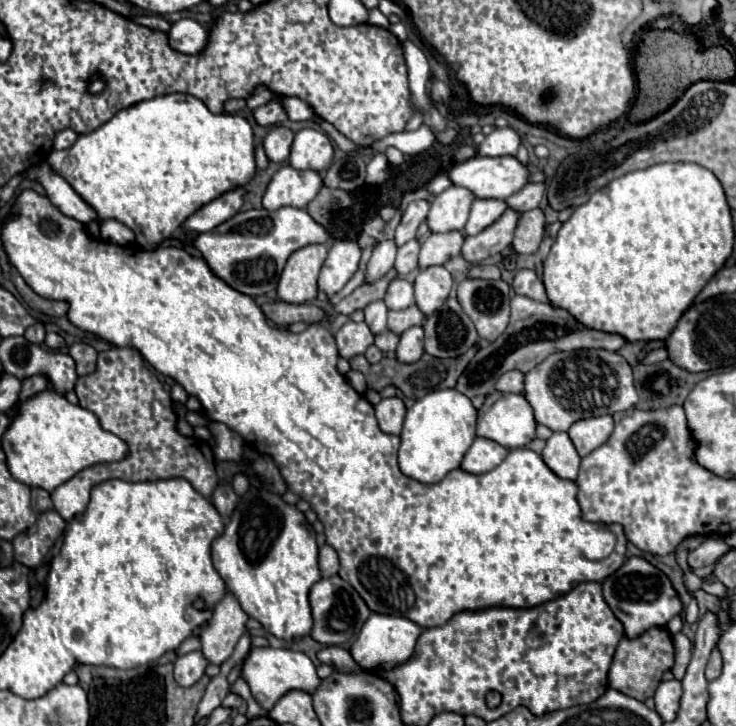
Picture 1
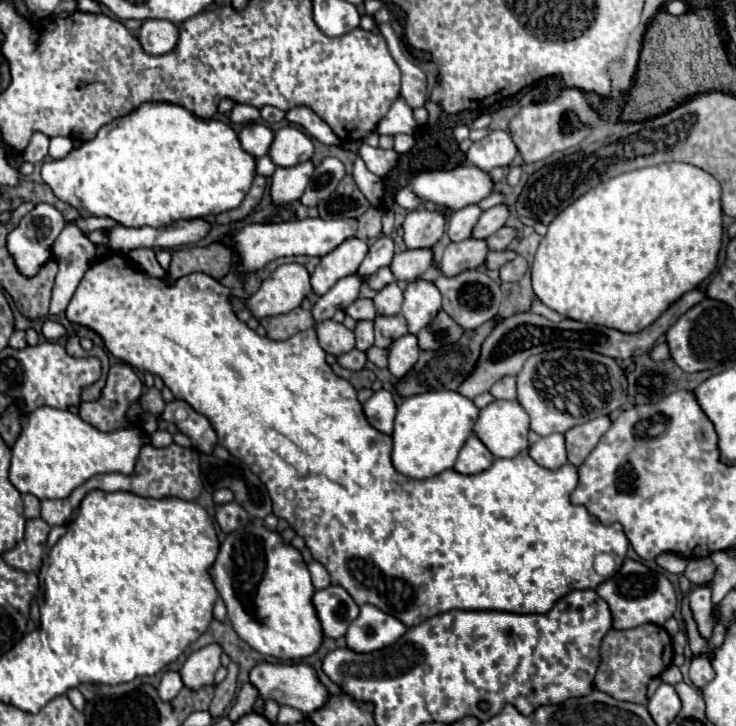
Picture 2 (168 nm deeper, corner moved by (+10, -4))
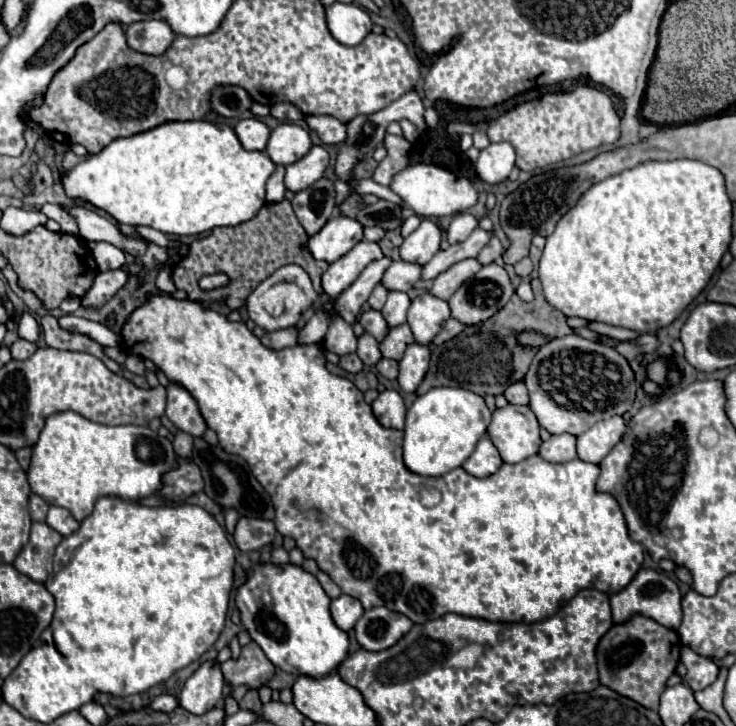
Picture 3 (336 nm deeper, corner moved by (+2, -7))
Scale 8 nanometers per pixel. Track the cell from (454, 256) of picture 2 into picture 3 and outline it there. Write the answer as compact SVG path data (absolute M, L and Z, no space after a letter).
M475 258L461 260L461 262L453 264L447 272L439 274L439 276L433 280L431 294L437 296L437 298L441 298L441 300L449 300L449 298L453 296L453 292L455 292L469 276L475 276L479 270L481 270L481 264L479 264Z

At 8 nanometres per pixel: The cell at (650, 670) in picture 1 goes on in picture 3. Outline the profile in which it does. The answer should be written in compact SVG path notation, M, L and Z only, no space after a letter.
M635 614L623 624L613 624L597 644L599 680L603 686L639 702L645 708L657 710L659 696L667 686L667 678L679 664L681 640L675 630L657 624L655 620Z

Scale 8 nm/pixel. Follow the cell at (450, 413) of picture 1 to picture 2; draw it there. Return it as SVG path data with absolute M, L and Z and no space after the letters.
M433 391L403 399L395 417L393 467L411 479L429 479L455 465L455 459L473 431L479 409L457 391Z

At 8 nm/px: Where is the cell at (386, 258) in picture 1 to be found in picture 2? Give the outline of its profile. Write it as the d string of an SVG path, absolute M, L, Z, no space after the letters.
M353 273L349 277L343 277L341 281L337 281L337 285L329 293L319 297L319 301L315 303L315 307L313 307L315 321L331 319L335 315L335 311L349 307L359 297L363 283L367 283L367 277L361 277L359 273Z

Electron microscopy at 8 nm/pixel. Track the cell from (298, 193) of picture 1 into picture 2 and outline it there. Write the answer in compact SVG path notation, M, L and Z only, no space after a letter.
M311 161L299 163L295 167L277 167L277 171L271 177L271 201L279 207L299 201L311 175L313 175Z

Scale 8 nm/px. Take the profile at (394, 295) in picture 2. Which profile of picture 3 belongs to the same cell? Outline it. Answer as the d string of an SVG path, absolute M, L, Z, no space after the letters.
M389 292L387 302L385 302L383 310L381 310L381 314L387 320L389 328L405 324L409 304L411 304L411 300L409 300L409 296L405 292Z

